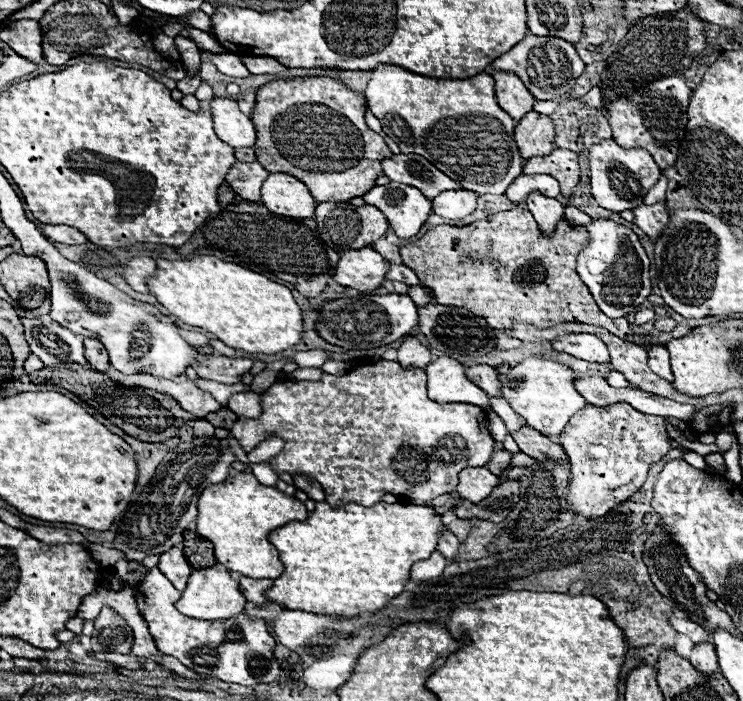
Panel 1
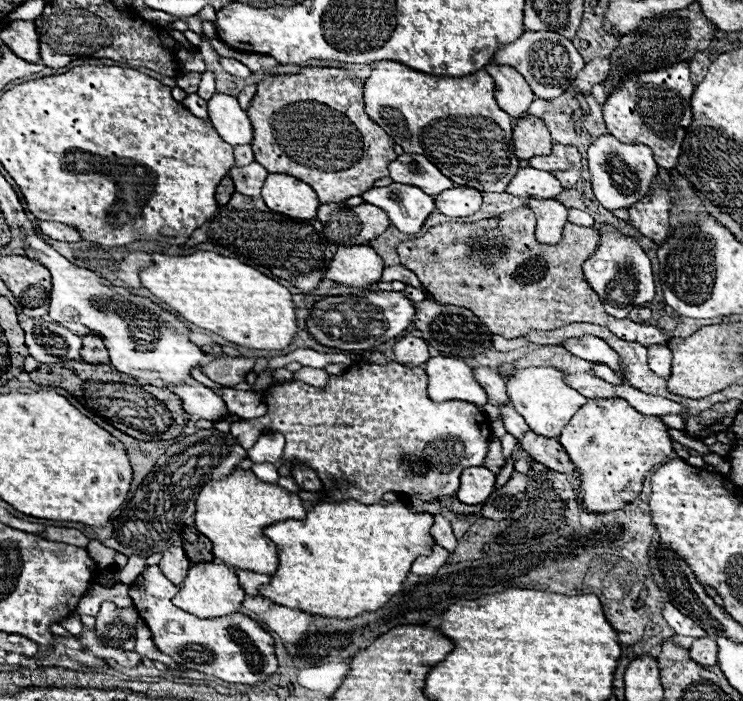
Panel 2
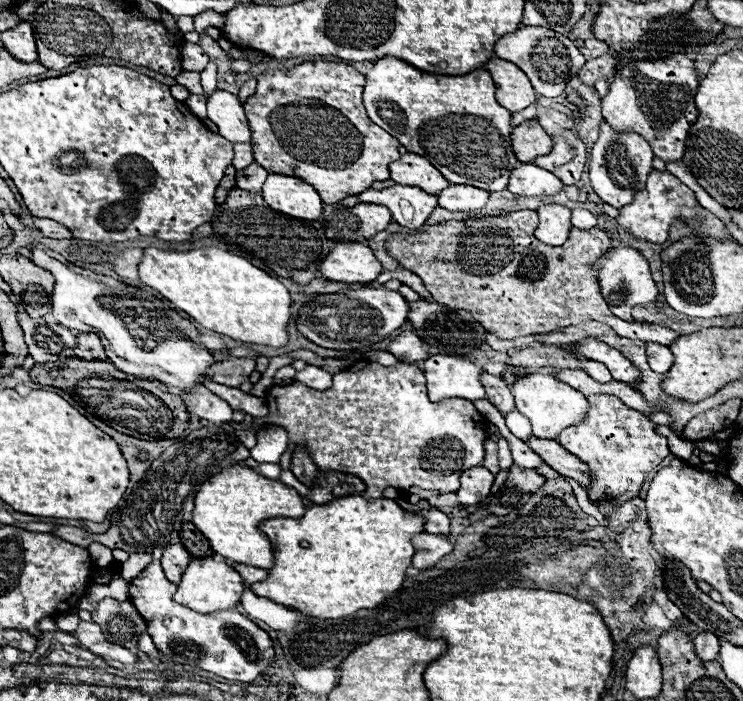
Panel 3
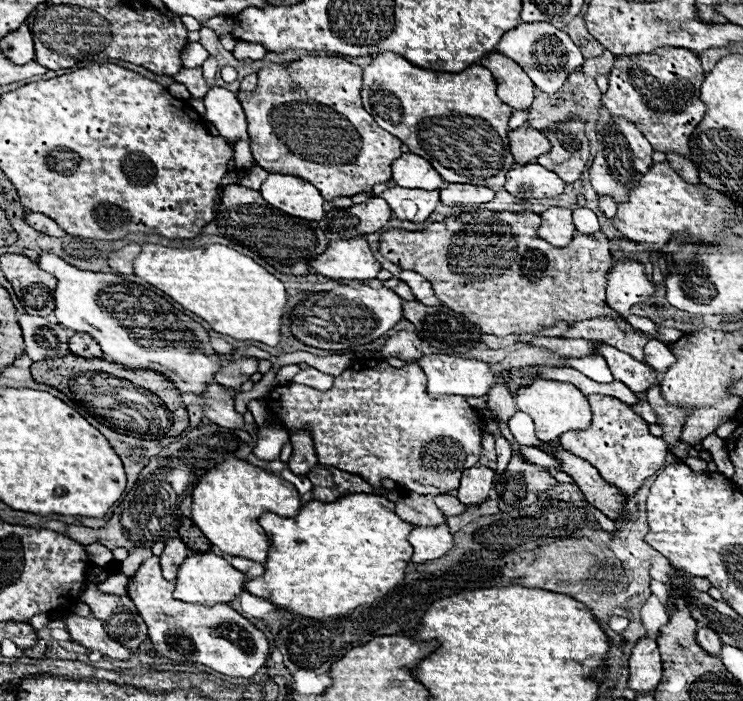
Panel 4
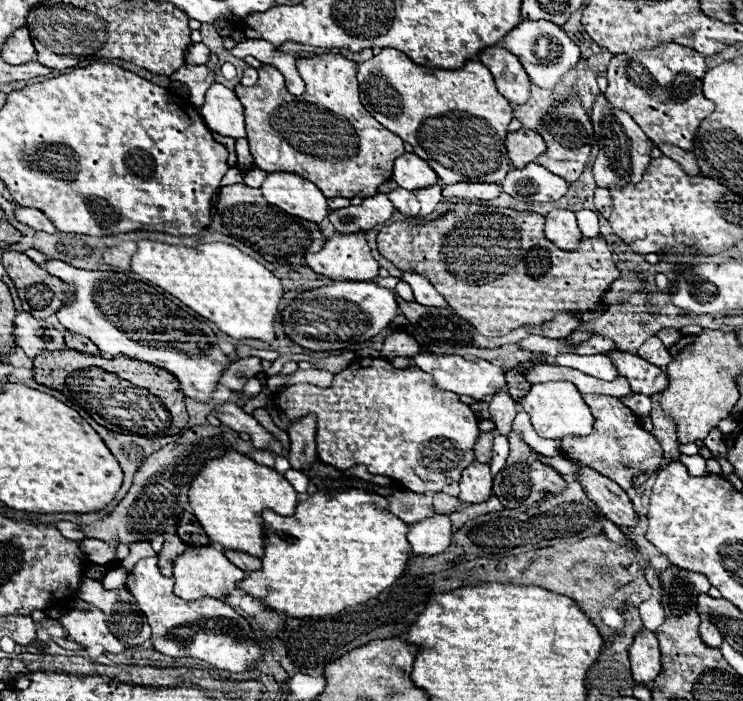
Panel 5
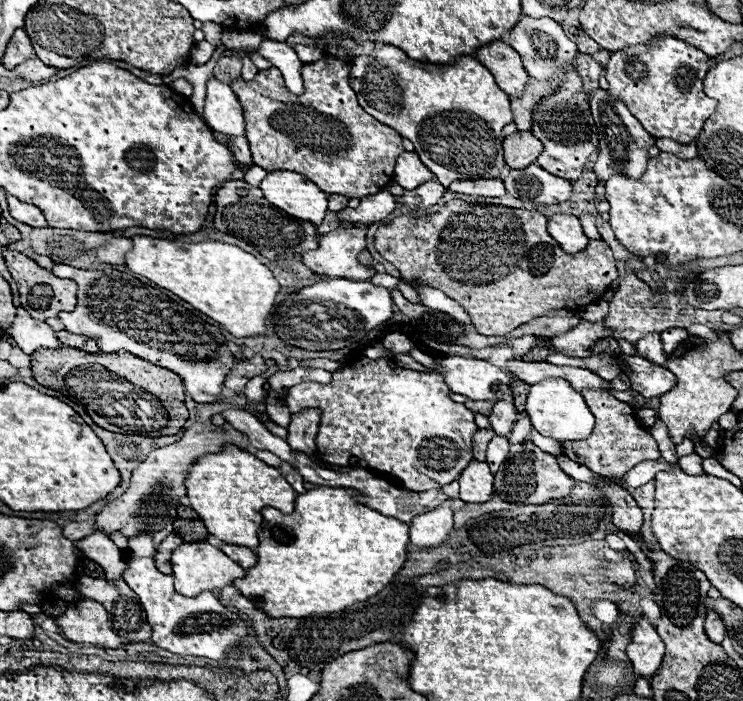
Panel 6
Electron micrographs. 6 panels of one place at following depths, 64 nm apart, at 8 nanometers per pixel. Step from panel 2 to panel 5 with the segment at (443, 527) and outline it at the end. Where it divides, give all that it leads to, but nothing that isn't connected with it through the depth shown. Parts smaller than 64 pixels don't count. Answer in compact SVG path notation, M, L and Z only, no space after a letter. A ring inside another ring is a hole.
M394 491L390 496L386 496L388 512L398 516L400 520L404 520L406 524L414 524L414 522L434 514L434 508L430 504L424 504L423 498L423 494L411 491Z

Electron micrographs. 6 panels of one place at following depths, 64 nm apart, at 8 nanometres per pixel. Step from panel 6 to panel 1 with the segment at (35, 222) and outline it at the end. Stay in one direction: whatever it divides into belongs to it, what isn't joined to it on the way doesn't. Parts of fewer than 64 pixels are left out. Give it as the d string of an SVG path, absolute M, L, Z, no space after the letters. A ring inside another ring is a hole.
M42 224L42 232L54 240L54 242L62 242L62 244L84 244L86 242L86 236L76 230L76 228L70 228L70 226L54 226L54 224Z

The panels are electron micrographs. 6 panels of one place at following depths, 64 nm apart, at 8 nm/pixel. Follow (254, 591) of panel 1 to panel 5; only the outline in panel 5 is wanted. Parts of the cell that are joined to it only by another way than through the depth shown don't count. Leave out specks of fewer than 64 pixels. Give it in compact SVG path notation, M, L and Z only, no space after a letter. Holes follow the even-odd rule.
M222 550L224 554L226 554L226 558L232 562L232 564L236 564L238 568L242 568L244 572L252 572L252 570L258 570L258 566L260 566L260 558L254 558L254 556L250 556L250 554L246 554L246 552L238 552L238 550Z

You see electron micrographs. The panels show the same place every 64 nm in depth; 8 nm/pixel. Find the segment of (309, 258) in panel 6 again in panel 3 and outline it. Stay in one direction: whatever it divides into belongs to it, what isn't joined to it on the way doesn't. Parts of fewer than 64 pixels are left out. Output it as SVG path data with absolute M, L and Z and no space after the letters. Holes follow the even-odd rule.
M334 242L328 256L318 262L318 272L334 282L366 284L378 278L382 266L364 242Z

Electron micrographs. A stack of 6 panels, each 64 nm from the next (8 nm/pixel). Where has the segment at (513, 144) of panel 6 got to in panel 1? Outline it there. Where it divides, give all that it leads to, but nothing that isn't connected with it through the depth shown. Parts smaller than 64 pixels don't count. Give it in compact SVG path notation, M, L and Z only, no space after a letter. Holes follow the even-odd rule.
M528 112L522 120L518 120L514 128L514 140L518 144L520 156L540 156L550 154L554 150L554 128L548 116L538 112Z

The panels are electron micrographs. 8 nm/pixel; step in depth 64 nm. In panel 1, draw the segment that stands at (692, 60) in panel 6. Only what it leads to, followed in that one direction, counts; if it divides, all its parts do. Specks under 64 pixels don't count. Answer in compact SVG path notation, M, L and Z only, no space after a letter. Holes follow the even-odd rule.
M674 72L672 76L656 78L644 84L640 90L632 90L630 94L610 102L608 122L614 140L624 148L646 148L662 170L674 166L678 156L678 146L688 124L690 94L692 90L686 84L684 72Z

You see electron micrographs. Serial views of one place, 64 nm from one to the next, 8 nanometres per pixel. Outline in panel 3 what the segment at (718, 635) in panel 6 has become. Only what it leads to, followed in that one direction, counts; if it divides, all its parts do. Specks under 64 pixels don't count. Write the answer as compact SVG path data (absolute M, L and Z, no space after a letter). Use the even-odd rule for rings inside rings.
M698 632L696 638L694 638L694 646L696 646L696 654L702 658L702 660L716 660L718 658L718 652L720 652L720 642L718 642L718 636L712 634L712 632Z

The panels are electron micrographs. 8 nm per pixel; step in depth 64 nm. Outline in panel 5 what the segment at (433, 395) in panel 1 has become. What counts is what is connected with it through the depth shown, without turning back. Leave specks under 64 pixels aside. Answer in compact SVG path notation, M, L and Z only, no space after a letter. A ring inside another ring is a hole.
M414 354L412 360L418 368L432 374L434 382L442 390L448 390L454 394L466 394L474 400L484 400L484 402L490 402L494 392L508 392L504 372L486 360L480 360L480 358L464 360L462 356L456 356L456 354L450 354L450 356L448 354Z

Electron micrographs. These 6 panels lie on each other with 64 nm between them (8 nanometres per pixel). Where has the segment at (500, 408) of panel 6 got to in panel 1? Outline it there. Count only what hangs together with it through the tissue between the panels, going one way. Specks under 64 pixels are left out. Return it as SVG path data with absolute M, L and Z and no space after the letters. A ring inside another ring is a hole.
M476 364L476 366L470 366L466 372L468 372L470 380L474 380L474 384L478 384L488 396L496 396L496 398L502 396L498 372L496 372L492 366Z

